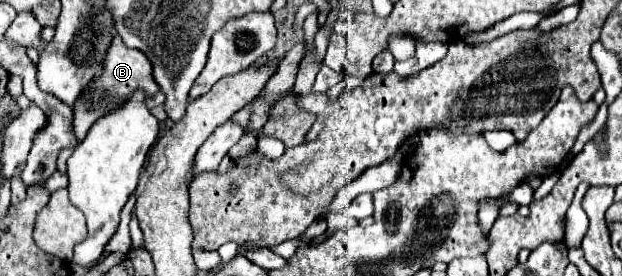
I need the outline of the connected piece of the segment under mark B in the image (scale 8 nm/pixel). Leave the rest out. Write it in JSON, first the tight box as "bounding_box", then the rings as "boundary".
{"bounding_box":[72,35,164,143],"boundary":[[[112,35],[112,43],[106,51],[106,57],[102,61],[102,75],[98,79],[94,79],[78,97],[78,101],[72,105],[74,111],[74,119],[72,119],[72,127],[74,127],[74,135],[78,139],[78,143],[86,137],[88,129],[106,113],[118,109],[120,105],[124,105],[128,101],[128,97],[134,91],[142,91],[146,95],[146,107],[152,109],[156,105],[162,105],[164,97],[162,91],[158,89],[158,85],[154,85],[152,79],[152,69],[150,69],[150,61],[142,51],[136,49],[126,49],[122,45],[122,39],[118,35]]]}

